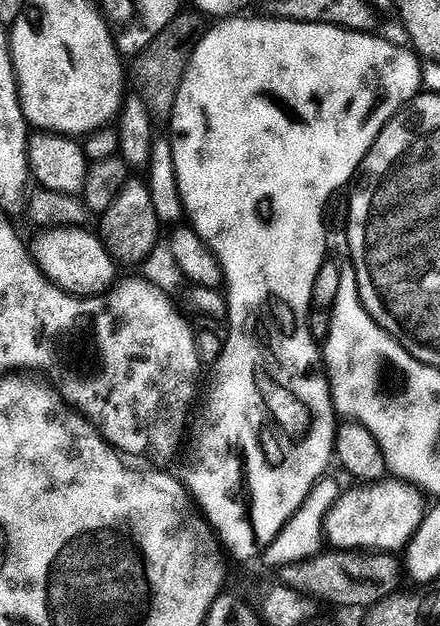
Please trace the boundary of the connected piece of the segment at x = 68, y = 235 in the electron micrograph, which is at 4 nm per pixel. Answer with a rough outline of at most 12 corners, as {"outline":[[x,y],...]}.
{"outline":[[83,227],[45,228],[37,268],[72,296],[98,296],[117,261]]}

